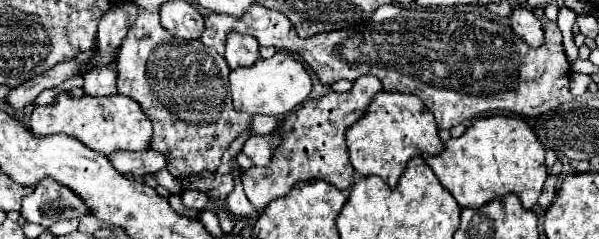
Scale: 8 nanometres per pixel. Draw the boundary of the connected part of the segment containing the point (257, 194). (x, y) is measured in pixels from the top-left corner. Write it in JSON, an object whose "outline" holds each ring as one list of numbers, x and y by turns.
{"outline":[[361,76,353,82,353,88,345,94,329,92,323,98,305,102,299,110,285,116,283,126,283,144,273,152,273,160,265,168,251,168,243,172,243,188,249,202,261,212,269,202,289,194,289,190,301,180,325,180,339,190,349,190,353,184,353,166,349,162,345,130,355,124,371,104,371,98,381,92,383,86,375,76]]}

